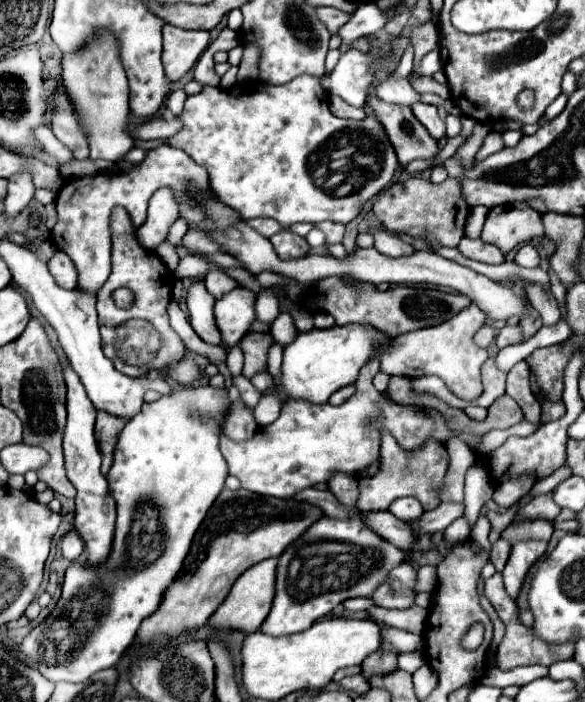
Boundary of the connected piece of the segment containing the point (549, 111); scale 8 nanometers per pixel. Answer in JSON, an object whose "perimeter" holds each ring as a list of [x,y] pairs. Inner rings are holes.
{"perimeter":[[[563,93],[560,94],[560,96],[558,96],[557,99],[555,99],[555,101],[551,103],[549,107],[547,107],[543,118],[539,121],[539,125],[541,125],[542,127],[543,125],[551,121],[551,119],[557,117],[557,115],[559,115],[561,111],[563,111],[563,109],[565,108],[567,101],[568,97],[565,96],[565,94]]]}

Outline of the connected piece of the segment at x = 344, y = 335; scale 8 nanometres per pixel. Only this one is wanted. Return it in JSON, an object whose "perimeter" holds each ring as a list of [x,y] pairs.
{"perimeter":[[[333,325],[329,329],[313,329],[309,333],[299,333],[293,343],[283,351],[281,385],[275,385],[279,397],[287,399],[307,399],[313,403],[327,403],[329,395],[345,385],[353,385],[359,377],[361,367],[365,367],[377,355],[391,349],[393,337],[375,329],[373,325]]]}

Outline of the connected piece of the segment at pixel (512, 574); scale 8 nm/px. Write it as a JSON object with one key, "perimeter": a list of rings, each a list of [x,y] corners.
{"perimeter":[[[523,541],[513,545],[511,549],[511,557],[503,569],[503,579],[505,579],[505,589],[509,593],[511,599],[517,599],[521,585],[531,569],[531,565],[543,557],[543,553],[547,551],[547,543],[543,541]]]}

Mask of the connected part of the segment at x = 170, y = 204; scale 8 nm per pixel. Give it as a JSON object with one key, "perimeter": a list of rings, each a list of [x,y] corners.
{"perimeter":[[[171,189],[155,191],[149,201],[147,221],[141,227],[137,227],[137,233],[135,233],[137,241],[145,249],[155,251],[155,247],[165,241],[171,223],[177,221],[177,215],[179,215],[179,209]]]}

